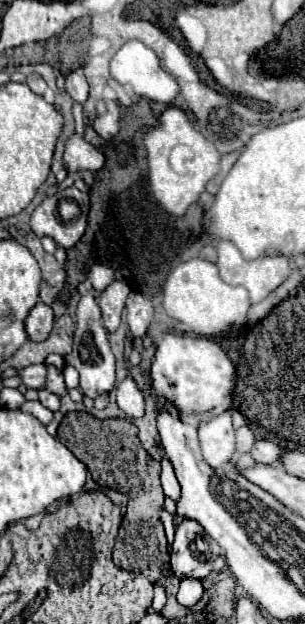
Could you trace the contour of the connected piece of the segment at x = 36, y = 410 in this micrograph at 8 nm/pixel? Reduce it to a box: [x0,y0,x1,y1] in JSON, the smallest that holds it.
[21,402,53,426]

